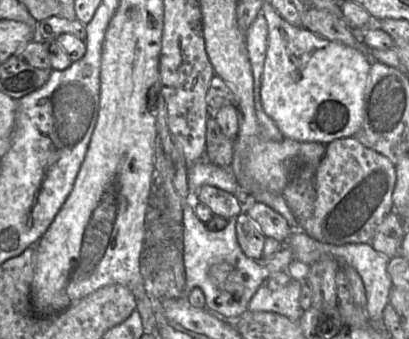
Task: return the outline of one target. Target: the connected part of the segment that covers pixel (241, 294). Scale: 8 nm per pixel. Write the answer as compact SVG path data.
M194 204L183 208L183 261L185 267L184 295L199 287L205 296L208 311L238 319L246 310L249 301L267 277L260 261L247 257L242 251L236 235L237 217L228 219L225 228L211 231L197 217Z

